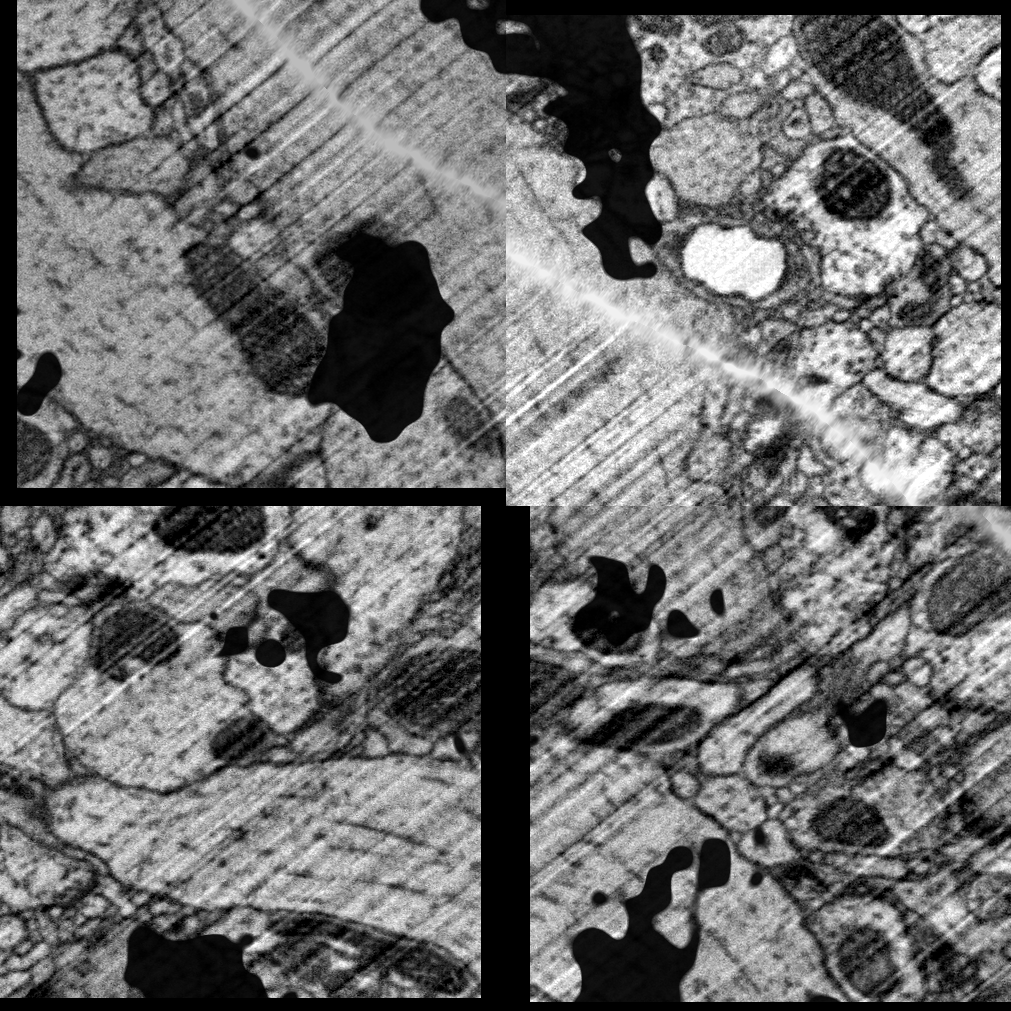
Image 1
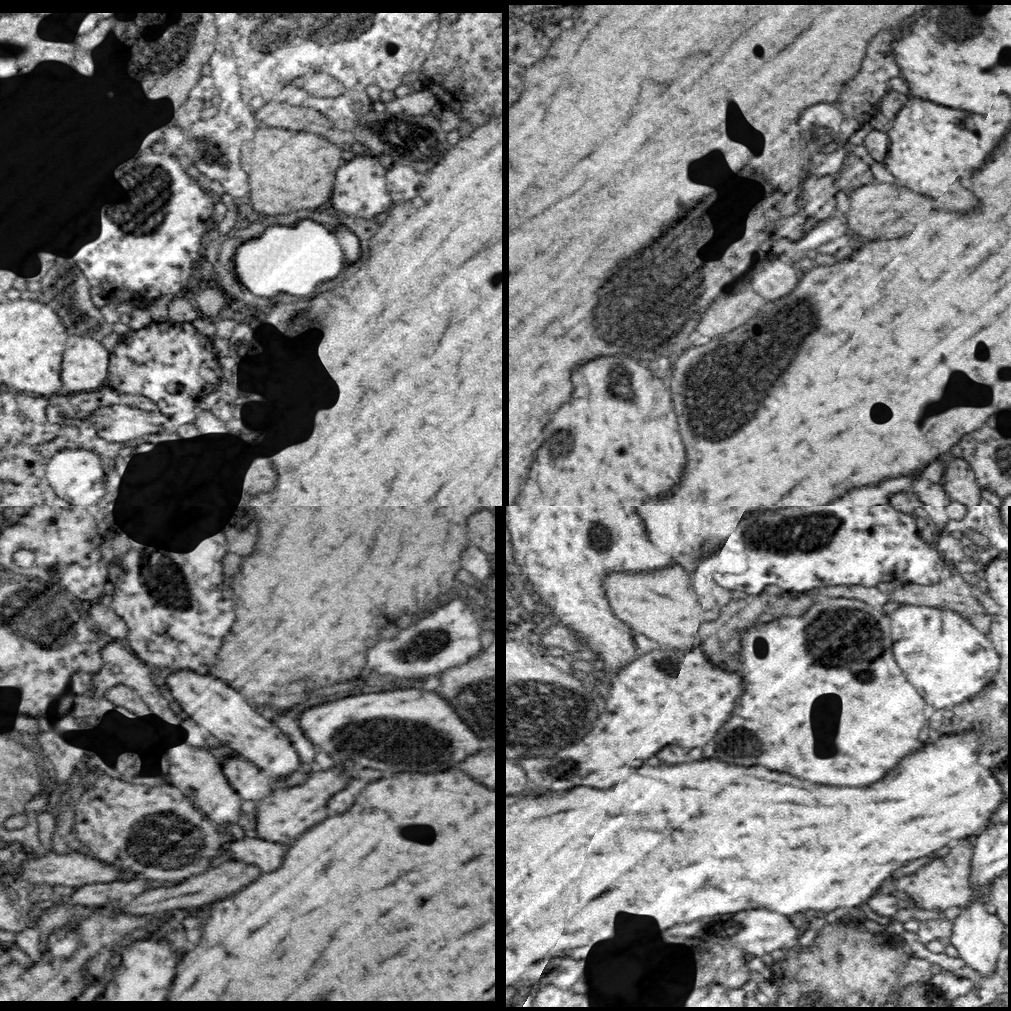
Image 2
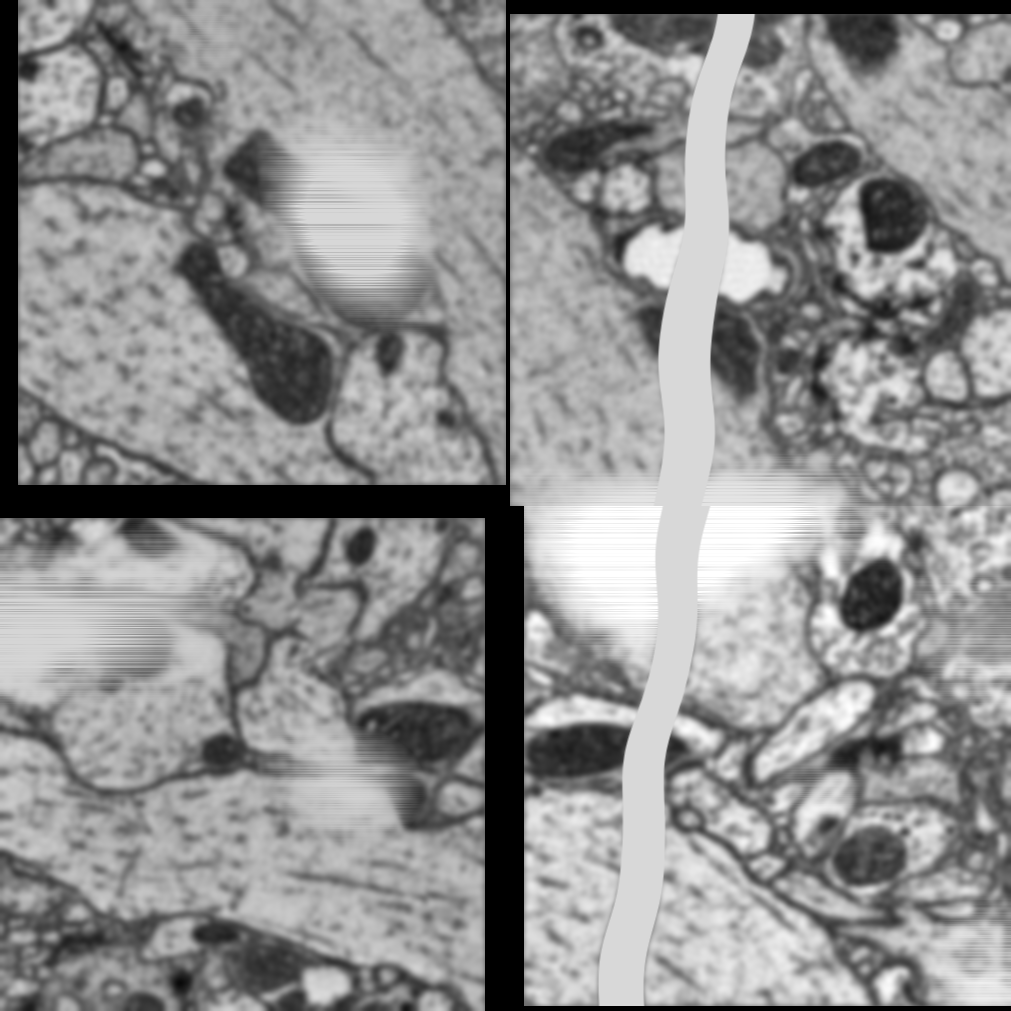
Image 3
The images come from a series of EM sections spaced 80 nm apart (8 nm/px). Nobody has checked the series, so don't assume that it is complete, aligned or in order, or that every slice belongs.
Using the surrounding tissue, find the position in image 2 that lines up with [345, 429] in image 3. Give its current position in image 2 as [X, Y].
[665, 450]

